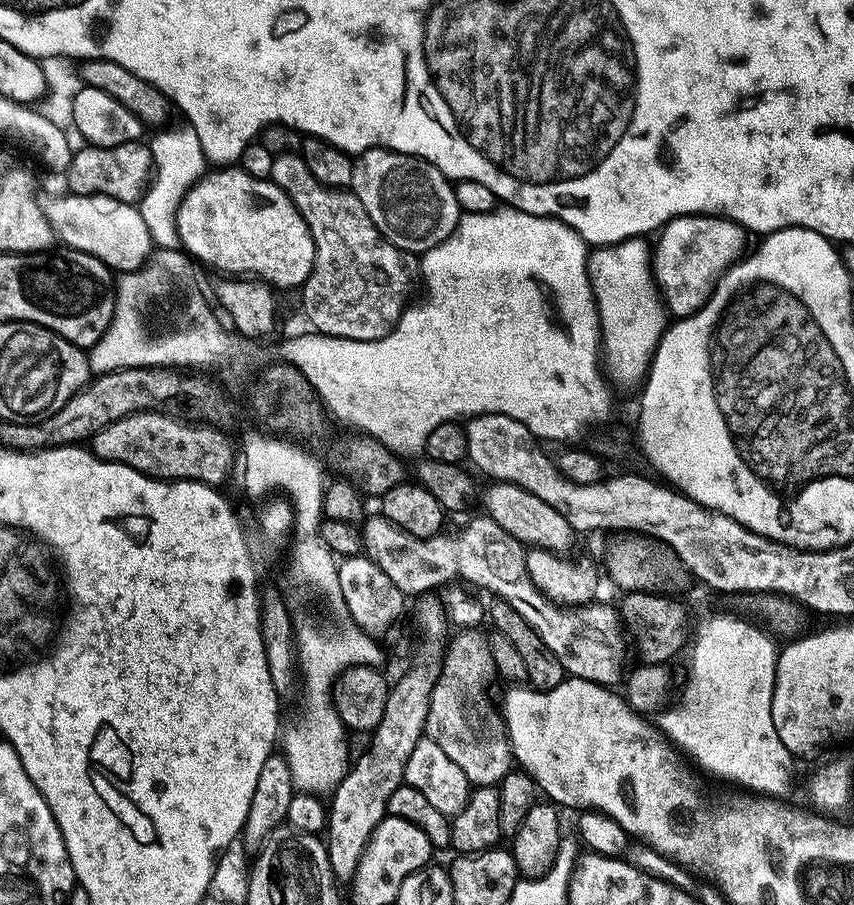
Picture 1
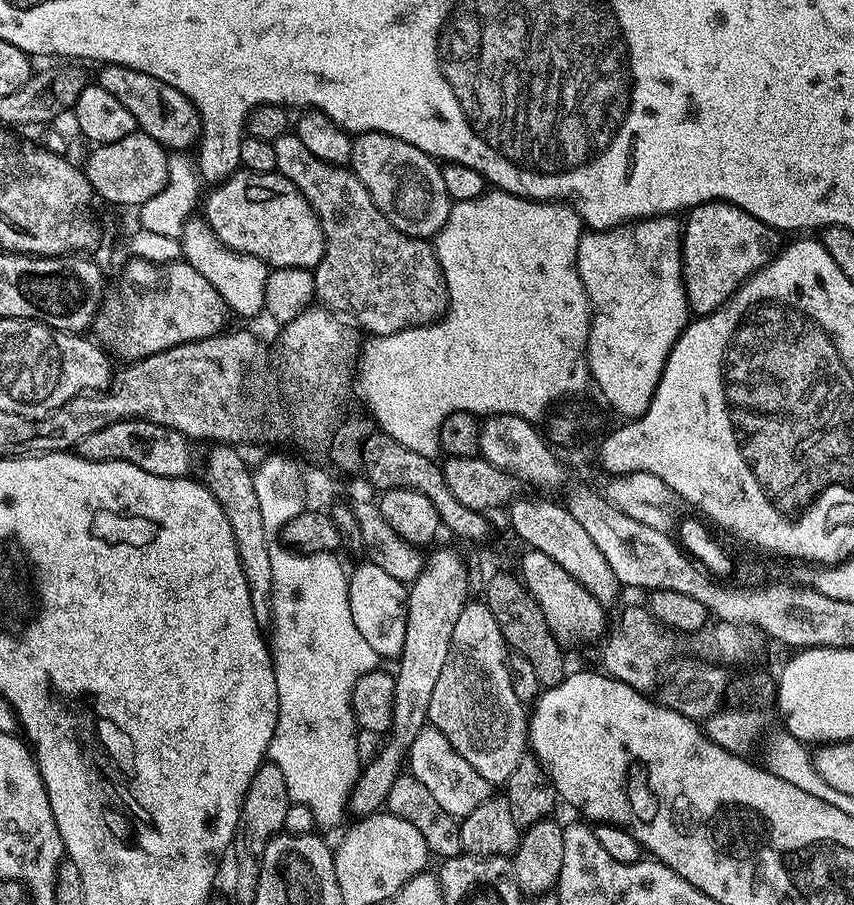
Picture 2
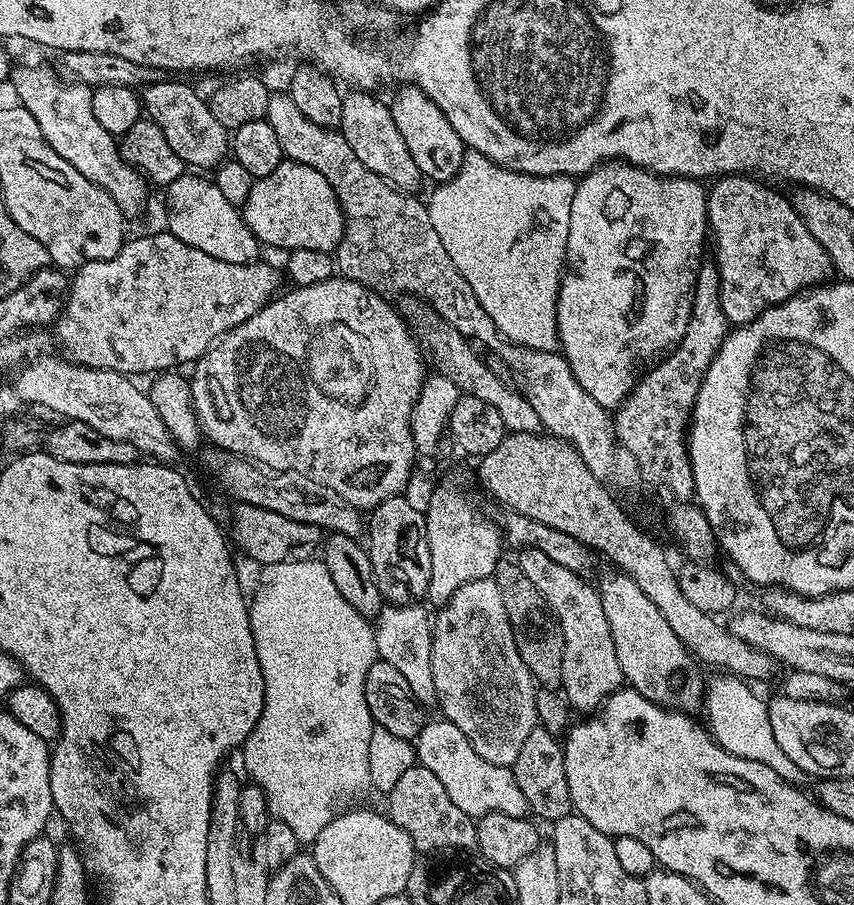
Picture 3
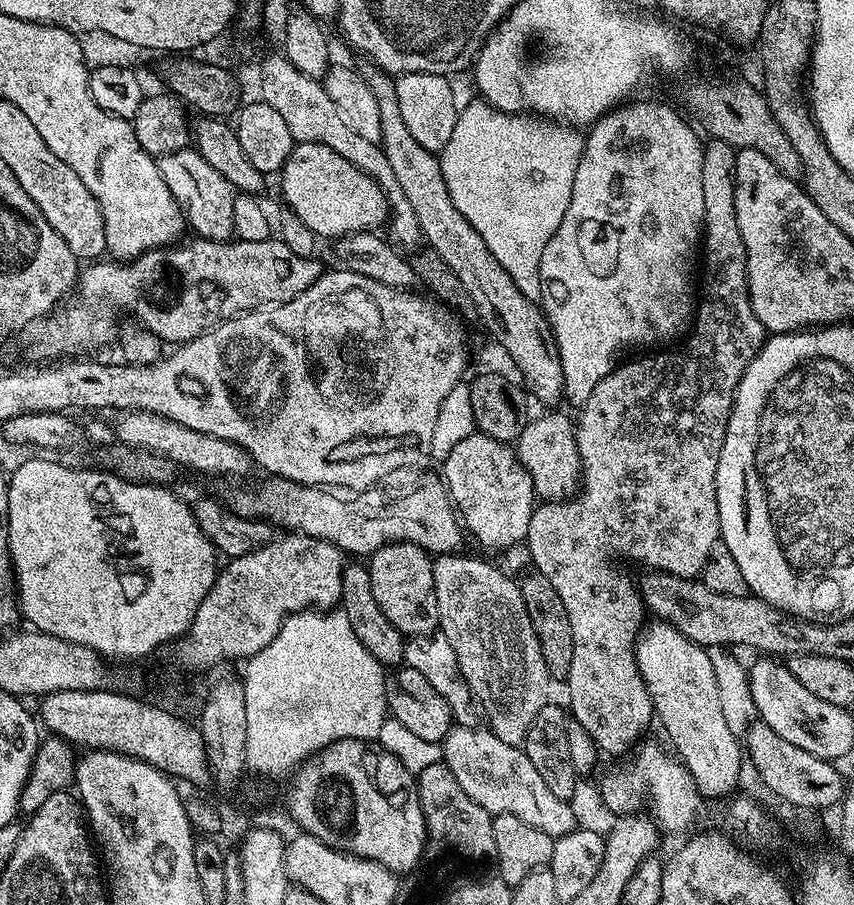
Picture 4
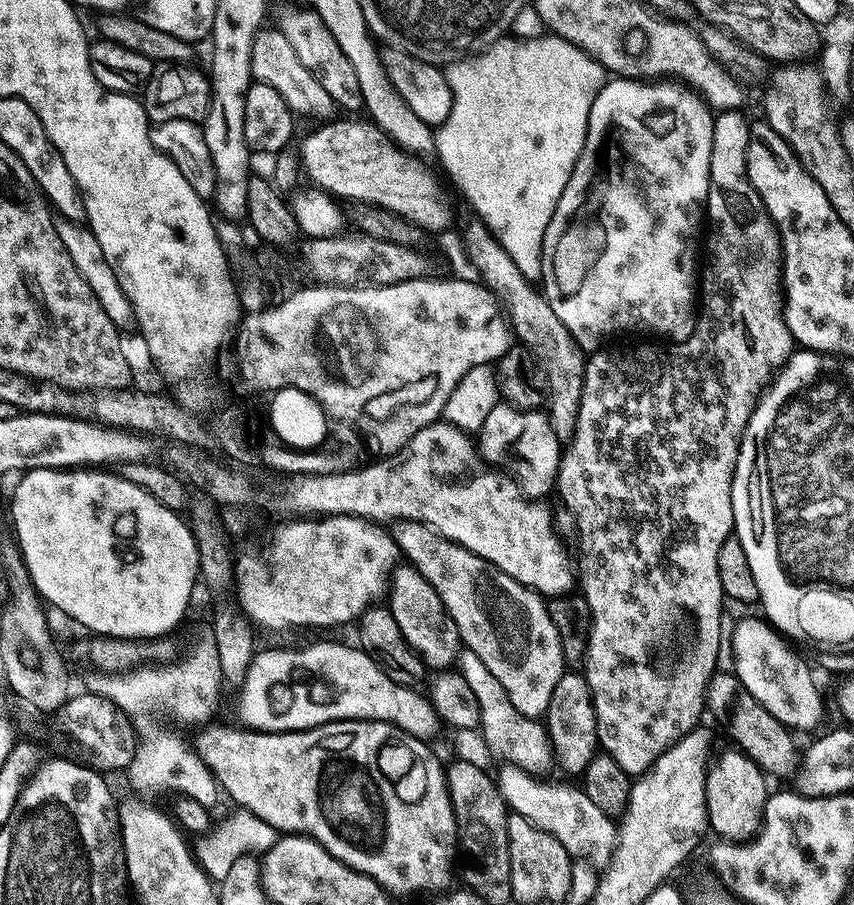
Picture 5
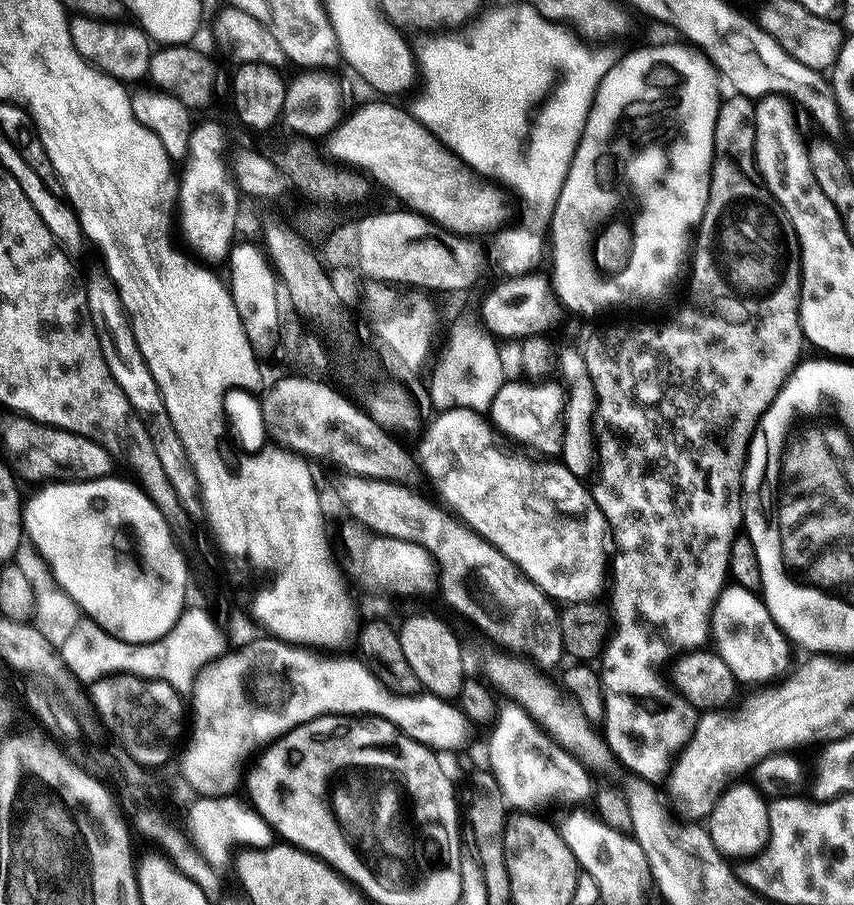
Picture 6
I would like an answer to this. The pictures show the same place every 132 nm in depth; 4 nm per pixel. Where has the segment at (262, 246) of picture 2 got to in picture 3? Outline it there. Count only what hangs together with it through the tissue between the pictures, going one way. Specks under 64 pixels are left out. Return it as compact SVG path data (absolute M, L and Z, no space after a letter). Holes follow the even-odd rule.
M287 158L281 160L280 165L270 174L252 180L252 189L248 191L242 205L242 215L253 236L267 247L269 244L272 248L284 250L301 248L332 254L344 239L344 211L336 200L330 182L326 182L326 178L318 174L318 170Z

